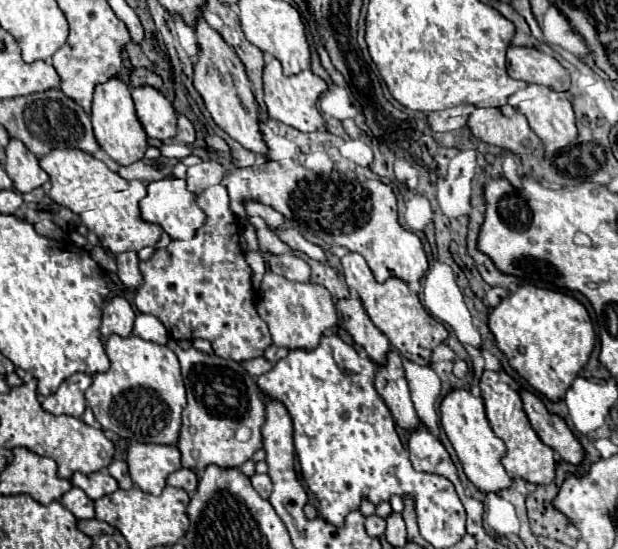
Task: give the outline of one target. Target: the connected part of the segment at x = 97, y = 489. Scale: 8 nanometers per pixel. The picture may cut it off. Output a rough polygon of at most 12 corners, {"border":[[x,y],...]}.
{"border":[[107,470],[75,472],[71,482],[91,500],[119,490]]}

